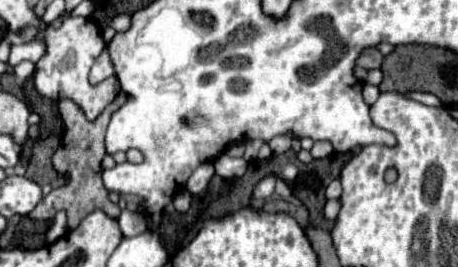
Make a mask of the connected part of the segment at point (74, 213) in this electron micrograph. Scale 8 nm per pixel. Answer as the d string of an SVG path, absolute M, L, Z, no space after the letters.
M121 91L117 95L117 99L111 105L107 105L107 109L95 121L87 121L83 109L79 109L79 105L75 105L75 101L71 101L71 99L61 99L59 101L59 113L61 113L63 123L65 123L65 133L63 133L59 149L53 155L53 167L67 179L67 183L63 187L55 189L55 191L51 191L29 213L29 217L55 217L57 211L65 211L67 213L67 229L77 227L81 223L81 219L95 209L105 211L113 219L119 217L121 209L119 209L119 205L109 201L109 193L107 193L107 189L103 187L103 181L101 181L101 171L103 171L101 161L107 155L103 139L105 139L105 129L109 125L111 113L117 111L125 101L127 101L127 93Z

